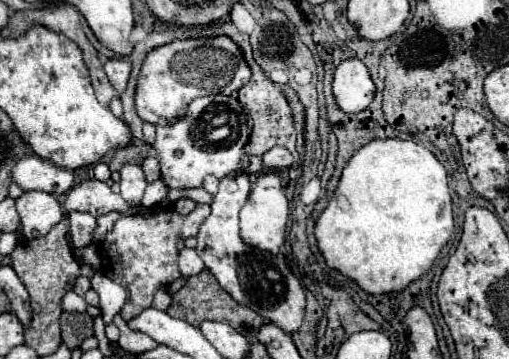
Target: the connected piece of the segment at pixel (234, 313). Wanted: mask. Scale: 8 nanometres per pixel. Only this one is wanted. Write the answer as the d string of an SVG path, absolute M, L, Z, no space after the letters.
M207 268L201 274L191 276L185 282L185 286L177 294L173 294L173 302L171 302L171 308L167 308L167 314L171 314L173 318L187 320L191 326L199 326L203 320L221 320L221 322L227 322L231 328L235 328L241 334L245 334L245 338L249 342L255 342L255 334L257 334L259 326L267 322L267 320L259 318L259 314L253 312L251 308L243 308L241 304L237 304L223 288L219 288L215 276Z

